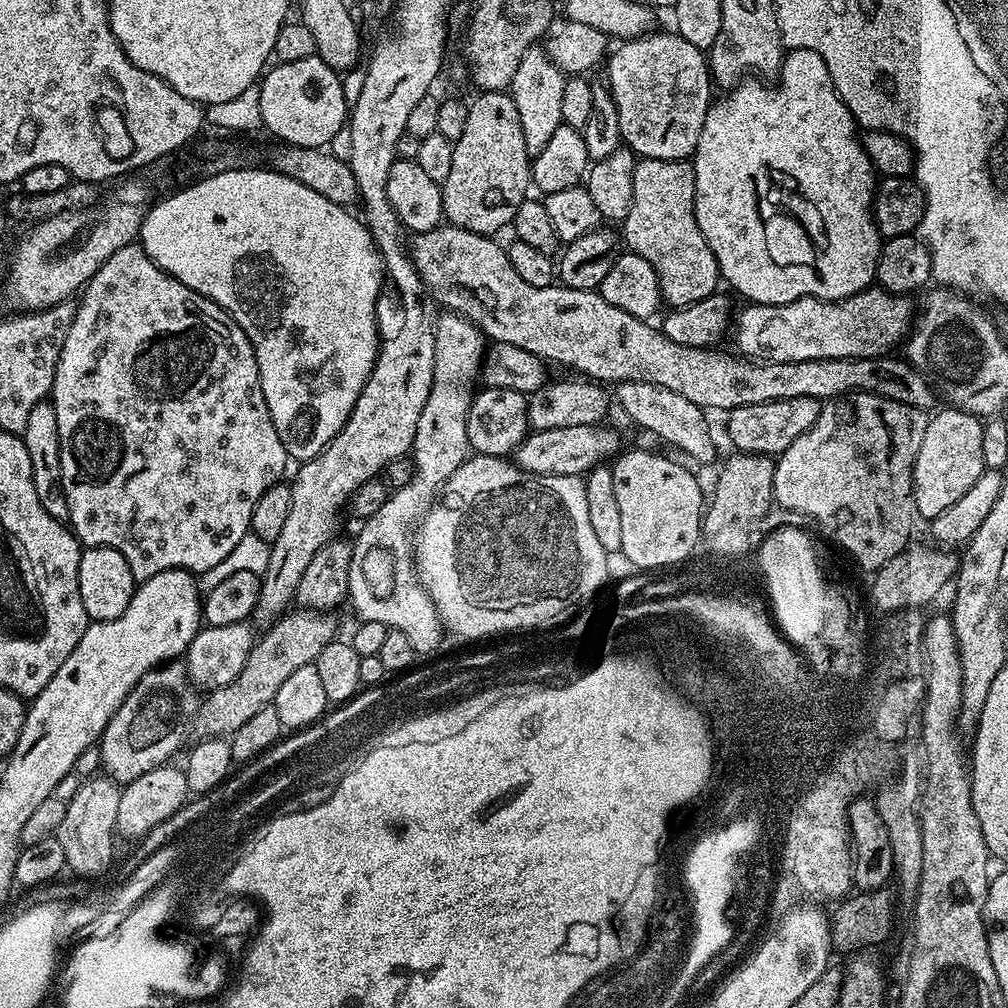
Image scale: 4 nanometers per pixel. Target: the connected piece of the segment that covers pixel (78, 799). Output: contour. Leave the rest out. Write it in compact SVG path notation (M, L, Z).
M96 774L85 779L74 798L64 805L62 822L55 838L62 846L64 863L80 876L100 876L114 861L114 833L118 818L118 784L104 774Z

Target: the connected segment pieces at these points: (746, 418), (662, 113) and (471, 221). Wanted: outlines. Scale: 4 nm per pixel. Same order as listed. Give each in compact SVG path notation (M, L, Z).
M786 398L778 402L766 402L754 406L738 406L727 413L728 440L737 452L753 452L756 456L779 457L818 418L822 404L814 398Z
M653 31L636 40L625 40L613 47L607 57L608 92L618 106L618 126L621 141L646 160L688 160L695 157L698 138L702 138L702 126L706 122L708 105L713 103L714 81L708 66L705 49L686 42L675 31Z
M481 91L480 97L469 103L466 114L466 126L462 136L452 145L450 158L450 174L446 174L444 183L440 185L444 220L455 228L477 232L483 236L492 236L507 229L511 225L514 214L518 214L518 206L529 199L532 183L532 166L526 150L526 142L522 138L522 122L518 119L518 106L514 106L511 95L507 91Z

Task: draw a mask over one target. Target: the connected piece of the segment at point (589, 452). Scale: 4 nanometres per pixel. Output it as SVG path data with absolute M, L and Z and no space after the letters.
M603 423L558 426L554 430L532 430L514 453L516 467L535 476L579 476L611 461L621 451L620 436Z

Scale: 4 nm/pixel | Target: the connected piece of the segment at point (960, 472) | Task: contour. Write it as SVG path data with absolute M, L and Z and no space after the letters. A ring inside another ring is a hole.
M951 406L941 407L929 419L926 434L922 438L922 447L918 450L918 458L914 462L912 475L912 497L916 502L916 512L931 522L942 510L954 506L980 475L986 470L982 462L982 430L981 417L971 416Z

